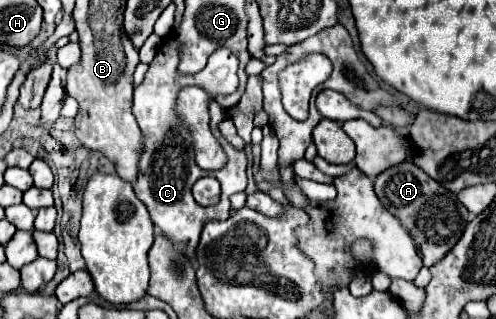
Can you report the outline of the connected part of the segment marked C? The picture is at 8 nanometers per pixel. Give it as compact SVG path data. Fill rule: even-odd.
M169 36L167 42L159 48L157 56L149 64L149 70L143 78L143 82L135 88L135 98L133 98L133 114L139 122L141 132L145 134L145 148L143 156L139 162L139 178L135 182L135 194L137 198L149 208L149 214L153 218L153 224L161 228L163 236L171 242L183 244L185 246L185 256L195 258L195 248L201 238L201 230L207 222L211 220L227 220L229 218L229 196L235 192L245 190L247 186L247 156L244 150L233 150L219 131L218 125L227 118L227 110L221 107L214 99L209 105L210 126L212 133L219 140L222 148L227 154L227 164L221 170L209 172L201 170L195 162L193 146L191 146L191 136L189 130L179 122L175 116L175 100L181 88L185 86L199 86L203 88L211 98L217 94L231 94L237 90L237 58L227 48L219 48L209 56L206 70L201 70L195 76L181 76L177 72L177 62L179 62L179 44L175 36ZM201 176L215 176L221 182L221 200L215 206L201 206L195 204L191 196L191 186L201 178Z

